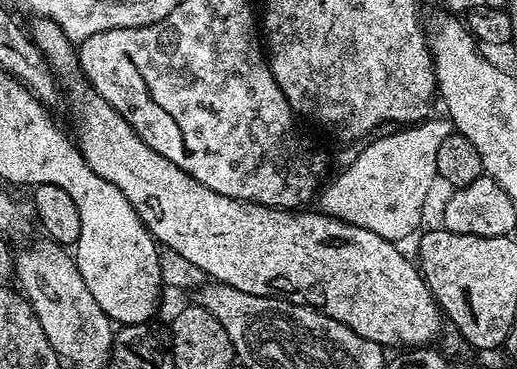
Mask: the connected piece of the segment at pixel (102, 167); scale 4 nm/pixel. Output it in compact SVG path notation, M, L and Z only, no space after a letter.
M34 17L29 21L31 22L28 23L30 39L36 45L36 49L48 61L54 78L58 80L59 88L64 92L64 103L66 99L67 105L70 106L70 119L74 122L75 129L78 130L78 135L76 134L78 152L84 157L84 161L88 161L88 169L92 169L92 173L96 173L96 177L104 177L104 181L112 181L112 185L116 185L116 189L120 189L120 193L124 193L124 197L128 197L128 203L132 205L132 209L136 209L140 221L144 221L144 225L150 230L151 235L154 236L158 243L163 243L168 248L180 253L185 260L202 269L204 275L215 283L232 285L232 289L240 289L240 293L252 293L256 297L286 299L290 303L295 303L301 307L311 307L312 310L319 311L322 315L327 315L344 325L348 325L348 329L360 333L360 337L364 337L373 343L379 343L383 349L390 349L390 347L398 347L394 349L422 349L427 345L433 344L430 342L433 339L435 342L441 336L444 330L442 309L434 300L434 294L430 292L430 286L426 283L426 278L423 277L422 272L418 270L415 260L411 256L409 259L398 248L401 246L395 245L391 240L384 237L376 237L376 233L368 233L368 229L360 229L360 225L348 225L336 217L323 215L321 210L318 209L306 211L310 209L265 207L262 203L247 203L244 199L233 199L224 193L216 193L216 189L208 189L208 185L200 185L200 181L196 181L196 177L184 173L184 169L180 169L180 165L172 165L172 161L168 161L168 157L160 157L160 153L156 153L156 149L149 147L138 136L136 129L132 129L132 125L128 125L125 117L116 109L112 109L112 105L108 105L108 101L104 101L104 97L100 97L100 93L96 93L96 89L86 80L86 74L82 71L76 44L66 36L64 29L60 29L60 25L56 25L56 21L41 17Z

